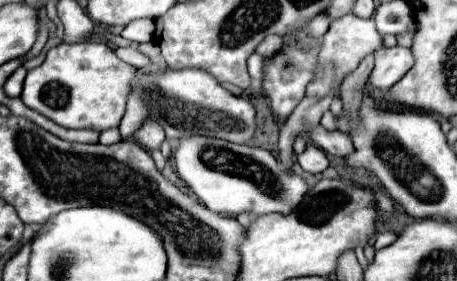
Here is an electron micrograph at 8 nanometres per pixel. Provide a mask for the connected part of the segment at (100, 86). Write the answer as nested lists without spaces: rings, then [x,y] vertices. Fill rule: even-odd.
[[[62,42],[48,50],[46,60],[28,72],[22,90],[22,102],[64,128],[94,128],[104,132],[118,128],[124,112],[130,82],[136,68],[122,62],[106,42]]]

